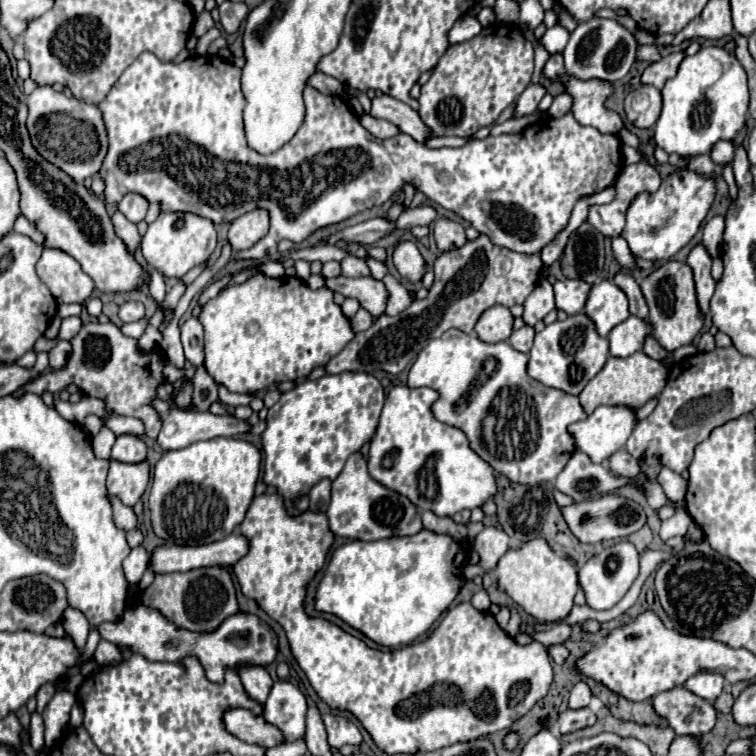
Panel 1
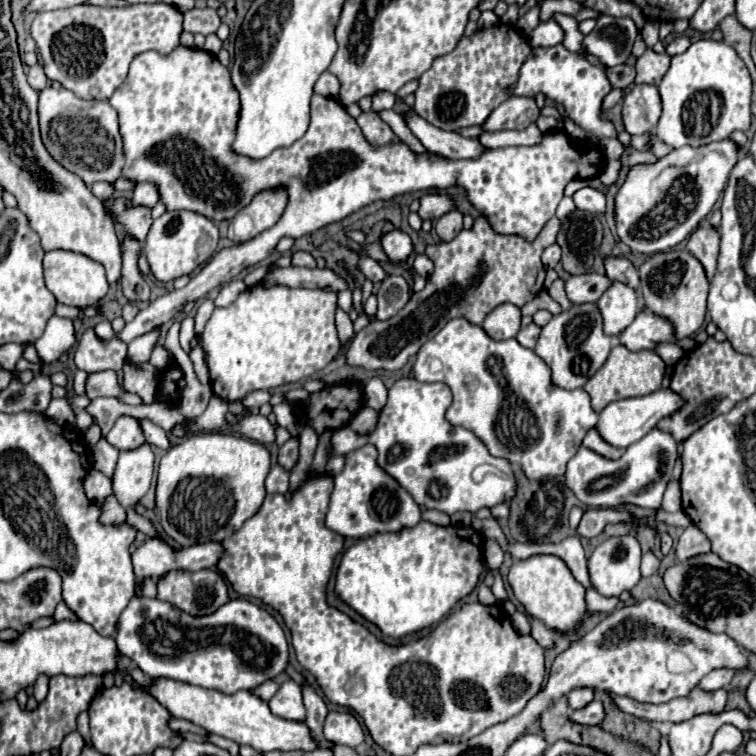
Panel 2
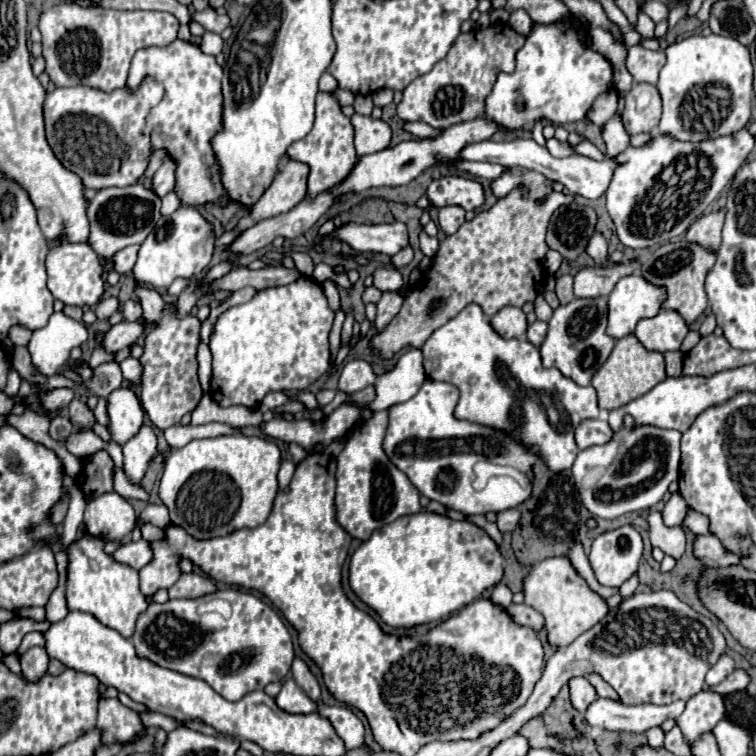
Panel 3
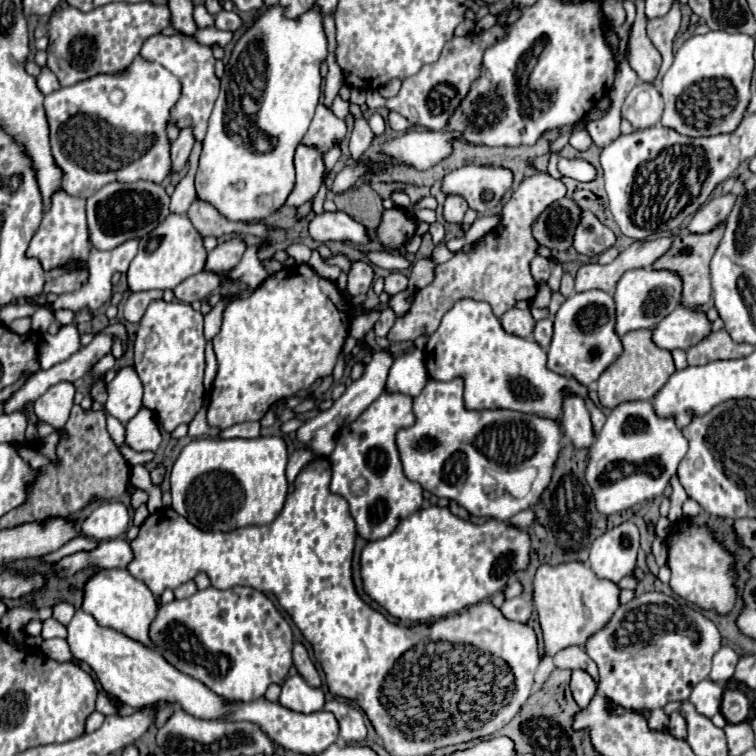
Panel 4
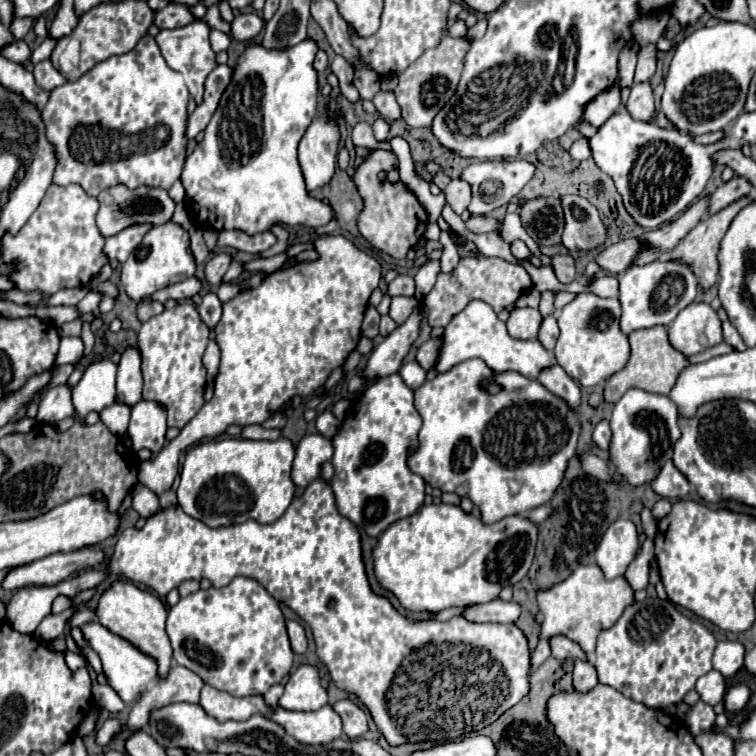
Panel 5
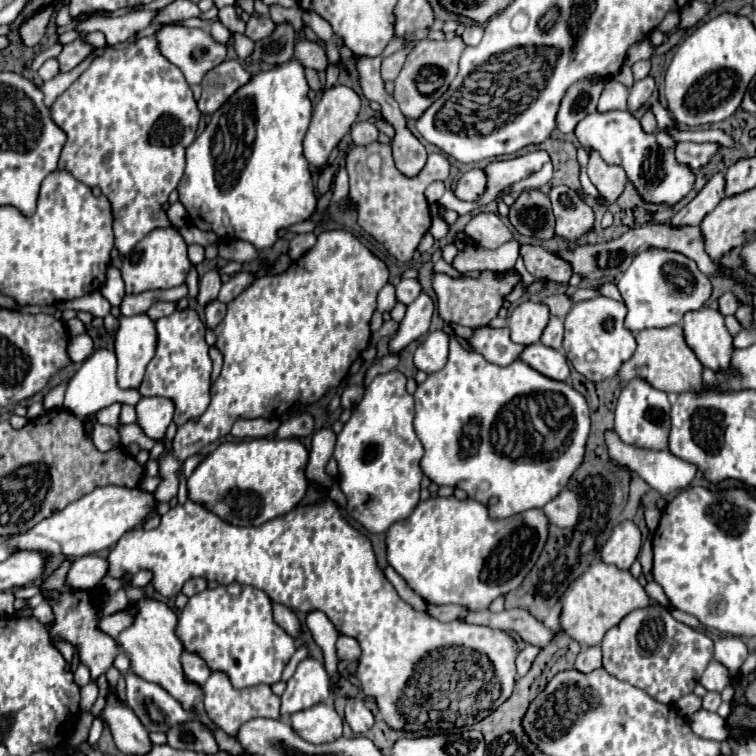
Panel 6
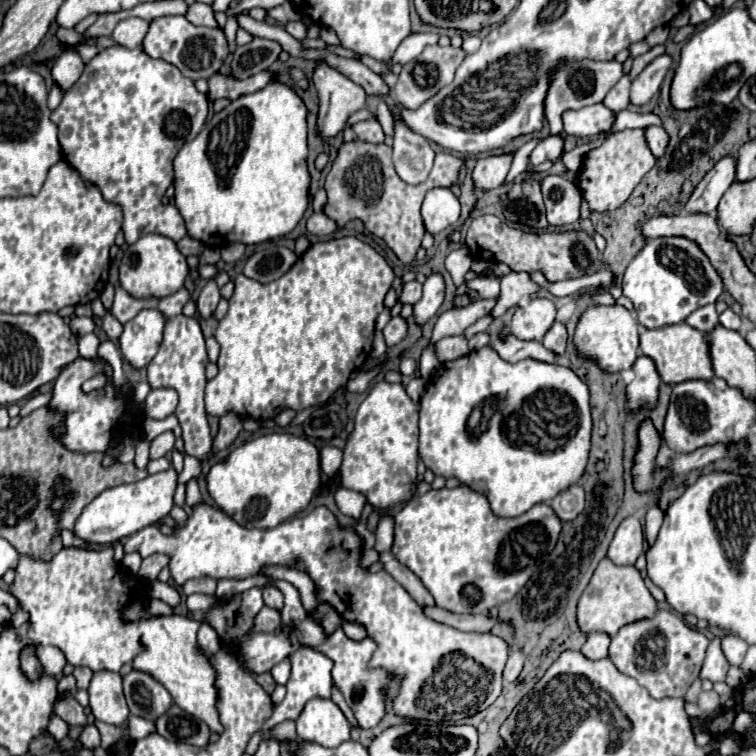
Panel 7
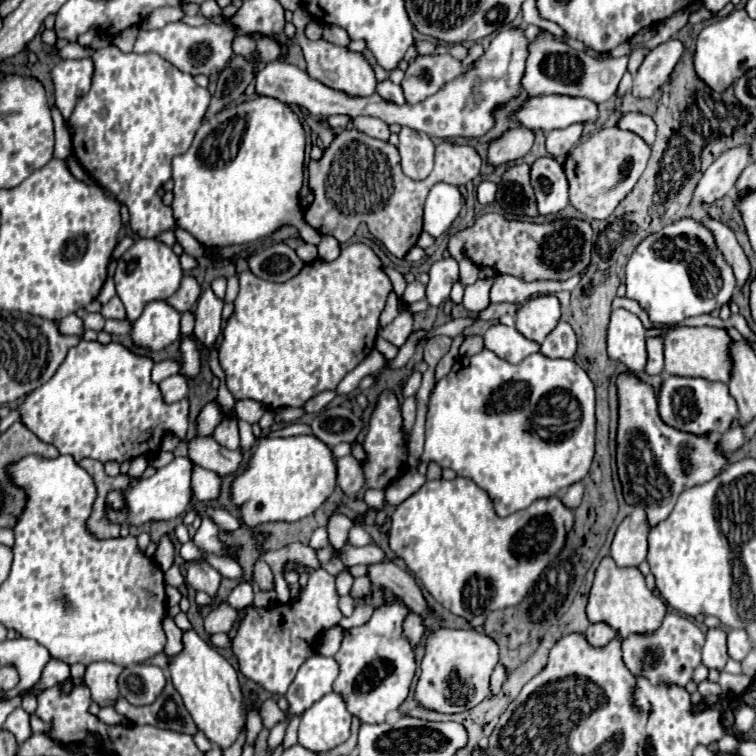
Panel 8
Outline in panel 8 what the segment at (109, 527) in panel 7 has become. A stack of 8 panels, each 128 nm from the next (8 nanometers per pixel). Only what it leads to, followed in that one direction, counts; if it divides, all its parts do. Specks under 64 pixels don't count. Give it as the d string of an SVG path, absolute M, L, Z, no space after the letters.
M188 456L174 458L168 466L160 468L152 478L142 478L134 488L128 488L128 492L126 492L128 512L126 514L106 508L108 518L118 524L122 524L122 522L144 524L148 520L174 520L176 516L184 514L194 500L194 492L192 492L192 484L190 484L192 468L194 468L194 462Z

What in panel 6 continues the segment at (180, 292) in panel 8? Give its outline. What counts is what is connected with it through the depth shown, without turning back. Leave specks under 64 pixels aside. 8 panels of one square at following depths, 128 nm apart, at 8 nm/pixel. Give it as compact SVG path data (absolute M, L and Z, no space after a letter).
M160 302L160 304L154 304L146 314L148 314L152 320L158 320L158 318L170 316L174 310L176 310L176 302Z

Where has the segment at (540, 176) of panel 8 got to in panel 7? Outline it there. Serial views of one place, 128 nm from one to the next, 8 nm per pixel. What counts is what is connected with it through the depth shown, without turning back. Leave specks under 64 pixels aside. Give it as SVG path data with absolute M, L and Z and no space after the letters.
M548 174L542 180L542 196L546 204L546 218L554 226L572 224L580 218L580 192L564 176Z

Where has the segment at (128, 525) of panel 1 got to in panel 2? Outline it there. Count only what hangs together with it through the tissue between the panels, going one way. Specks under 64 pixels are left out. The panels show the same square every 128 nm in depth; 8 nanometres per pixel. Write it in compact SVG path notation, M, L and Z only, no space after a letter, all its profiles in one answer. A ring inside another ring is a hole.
M90 470L88 476L84 478L84 492L86 498L92 502L102 502L108 494L112 494L112 482L98 470ZM130 508L130 510L128 510L128 520L126 520L126 524L132 524L136 530L144 532L148 538L156 538L156 536L158 536L158 532L156 532L154 524L152 524L148 518L144 518L144 516L136 514L136 512L134 512L134 508Z

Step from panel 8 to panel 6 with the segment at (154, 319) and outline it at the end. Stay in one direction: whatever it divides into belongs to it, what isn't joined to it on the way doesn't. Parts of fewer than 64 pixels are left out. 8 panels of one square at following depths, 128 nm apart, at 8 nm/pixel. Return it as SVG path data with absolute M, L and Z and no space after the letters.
M111 307L110 313L120 322L116 332L118 386L138 388L144 368L156 354L156 324L148 314L126 318L118 307Z

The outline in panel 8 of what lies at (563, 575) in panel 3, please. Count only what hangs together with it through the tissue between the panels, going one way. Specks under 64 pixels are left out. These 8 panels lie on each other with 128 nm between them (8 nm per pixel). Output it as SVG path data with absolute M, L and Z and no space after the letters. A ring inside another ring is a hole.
M606 556L596 568L596 578L590 590L586 612L590 622L606 622L616 630L618 636L628 638L630 634L640 636L654 634L660 628L668 610L662 598L648 590L646 580L638 568L618 568L614 560ZM498 664L498 666L494 668L492 676L490 676L490 692L492 692L492 696L496 696L496 692L500 692L504 680L506 680L506 670L504 670L502 664Z

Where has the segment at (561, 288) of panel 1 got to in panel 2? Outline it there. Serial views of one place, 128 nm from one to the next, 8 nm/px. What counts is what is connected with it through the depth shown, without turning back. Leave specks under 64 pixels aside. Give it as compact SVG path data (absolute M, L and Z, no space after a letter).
M588 272L588 274L578 274L570 276L566 280L566 294L570 302L574 304L584 304L584 302L598 302L600 296L610 288L612 280L608 276Z

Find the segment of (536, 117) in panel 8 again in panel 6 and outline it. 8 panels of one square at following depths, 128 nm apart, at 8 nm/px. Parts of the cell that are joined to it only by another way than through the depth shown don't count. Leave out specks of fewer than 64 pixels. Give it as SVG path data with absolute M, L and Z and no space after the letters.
M592 112L584 116L576 128L574 134L578 142L584 148L598 150L608 164L622 164L628 172L630 182L636 186L636 190L644 196L648 202L664 202L668 206L678 204L694 186L694 176L688 166L682 166L672 156L672 144L674 140L668 134L652 132L644 134L640 128L640 122L630 112Z

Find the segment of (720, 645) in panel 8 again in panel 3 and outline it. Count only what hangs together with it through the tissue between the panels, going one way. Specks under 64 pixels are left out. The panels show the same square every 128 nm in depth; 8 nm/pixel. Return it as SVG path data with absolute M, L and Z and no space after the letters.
M702 690L686 702L686 710L676 718L676 724L686 740L692 742L702 732L710 732L722 718L726 718L722 696L712 690Z

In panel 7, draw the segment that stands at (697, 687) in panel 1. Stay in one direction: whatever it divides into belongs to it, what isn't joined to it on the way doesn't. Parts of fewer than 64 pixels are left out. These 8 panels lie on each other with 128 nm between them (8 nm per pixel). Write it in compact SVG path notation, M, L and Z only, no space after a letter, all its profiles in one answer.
M726 634L722 638L722 650L724 650L724 656L728 658L730 664L740 666L742 660L744 660L744 656L746 656L748 644L740 636L736 636L736 634Z

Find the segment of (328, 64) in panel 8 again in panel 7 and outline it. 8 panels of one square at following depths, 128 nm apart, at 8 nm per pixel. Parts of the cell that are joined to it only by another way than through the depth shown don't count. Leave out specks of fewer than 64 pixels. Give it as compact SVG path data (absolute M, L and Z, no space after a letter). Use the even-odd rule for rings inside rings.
M304 20L288 22L284 28L286 28L286 32L288 32L288 34L292 34L296 40L304 40L304 38L306 38L306 30L308 30L308 26L306 26L306 22L304 22ZM324 60L316 62L312 82L320 96L318 132L324 138L332 138L344 130L346 118L352 112L364 108L366 92L360 84L352 82L346 74L328 66Z

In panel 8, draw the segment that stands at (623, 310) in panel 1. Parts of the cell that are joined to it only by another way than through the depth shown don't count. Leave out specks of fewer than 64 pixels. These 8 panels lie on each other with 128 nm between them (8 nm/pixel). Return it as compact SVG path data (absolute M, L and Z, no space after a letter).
M680 218L664 226L662 230L646 236L638 244L626 266L626 288L628 288L626 296L636 300L654 324L674 324L690 316L700 316L700 314L710 314L712 310L720 310L724 304L730 302L736 290L736 278L732 266L724 260L710 228L706 228L706 224L694 218Z

